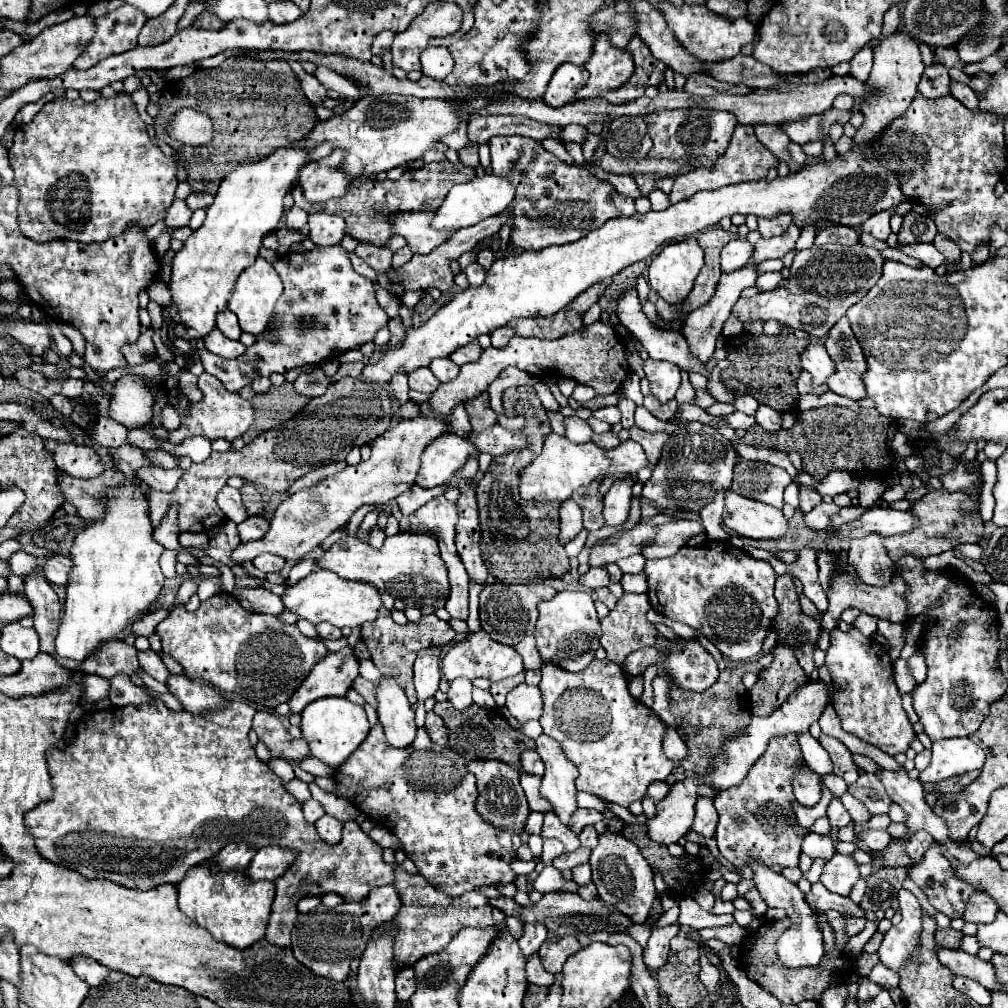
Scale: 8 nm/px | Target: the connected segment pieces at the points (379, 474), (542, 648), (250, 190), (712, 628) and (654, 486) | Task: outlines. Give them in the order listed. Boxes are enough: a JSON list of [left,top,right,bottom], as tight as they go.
[[232,415,446,561],[536,591,600,671],[166,147,308,339],[644,541,776,661],[642,421,736,511]]

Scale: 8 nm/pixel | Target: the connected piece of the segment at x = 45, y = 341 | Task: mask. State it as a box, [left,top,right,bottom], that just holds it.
[6,321,54,355]

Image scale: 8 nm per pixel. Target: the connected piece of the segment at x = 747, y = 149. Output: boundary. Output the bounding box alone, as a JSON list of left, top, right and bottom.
[670,125,780,203]

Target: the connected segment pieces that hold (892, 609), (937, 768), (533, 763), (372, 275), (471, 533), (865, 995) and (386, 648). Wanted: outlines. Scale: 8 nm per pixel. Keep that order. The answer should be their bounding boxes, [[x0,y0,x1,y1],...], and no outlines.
[[822,573,908,631],[920,739,984,781],[522,751,544,777],[350,252,380,290],[456,481,488,583],[858,979,882,1003],[362,607,456,703]]

